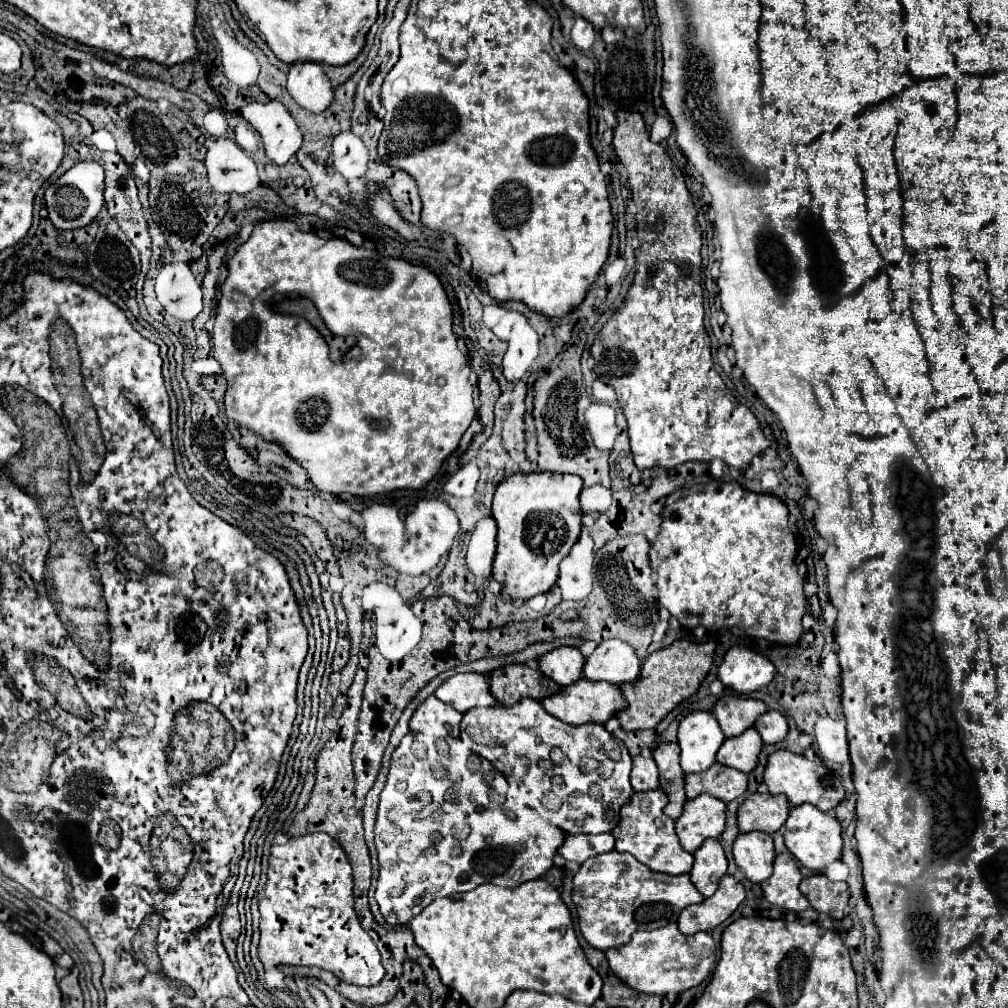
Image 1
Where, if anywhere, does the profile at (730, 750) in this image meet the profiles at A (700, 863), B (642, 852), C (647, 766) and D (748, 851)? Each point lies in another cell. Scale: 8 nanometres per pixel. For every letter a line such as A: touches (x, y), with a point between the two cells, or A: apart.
A: apart
B: apart
C: apart
D: apart

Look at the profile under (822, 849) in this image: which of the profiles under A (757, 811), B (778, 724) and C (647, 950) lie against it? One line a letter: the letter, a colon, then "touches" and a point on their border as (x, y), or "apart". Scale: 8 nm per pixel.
A: touches (787, 818)
B: apart
C: apart

